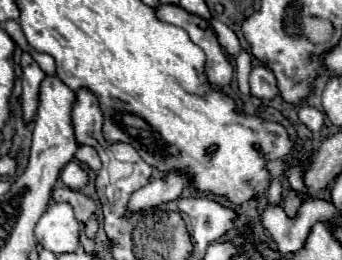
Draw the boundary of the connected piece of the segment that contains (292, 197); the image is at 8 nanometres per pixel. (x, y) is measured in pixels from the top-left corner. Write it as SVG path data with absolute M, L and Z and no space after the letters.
M288 190L288 192L286 192L286 198L284 198L284 202L282 202L282 208L284 208L284 212L288 214L288 218L294 218L294 216L296 216L300 204L302 204L302 196L300 196L298 192Z

